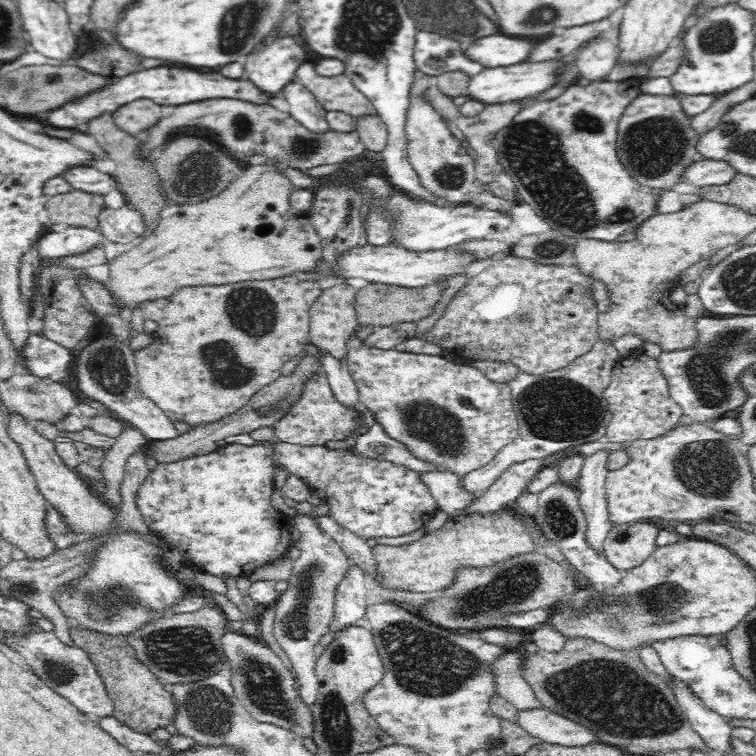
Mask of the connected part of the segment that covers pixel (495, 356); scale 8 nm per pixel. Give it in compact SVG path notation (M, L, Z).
M505 253L505 257L500 259L491 259L490 265L480 272L475 272L475 276L470 278L468 282L458 290L453 298L448 302L445 309L445 314L437 320L438 324L428 330L426 334L420 337L421 340L428 343L434 343L441 348L457 348L462 350L465 348L474 348L474 360L491 360L496 362L510 362L518 367L519 372L524 372L533 375L541 375L558 370L568 366L569 363L574 362L576 358L586 354L592 347L600 340L599 339L599 310L597 304L594 302L594 297L591 295L591 286L594 279L585 275L576 264L570 262L566 265L544 265L544 263L537 263L529 258L522 258L512 254Z

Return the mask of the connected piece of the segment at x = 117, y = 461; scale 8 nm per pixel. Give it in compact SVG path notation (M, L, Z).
M128 425L117 435L116 442L105 451L102 459L97 463L108 489L104 492L104 498L116 510L120 510L123 503L121 486L126 474L124 469L126 460L149 442L138 429Z

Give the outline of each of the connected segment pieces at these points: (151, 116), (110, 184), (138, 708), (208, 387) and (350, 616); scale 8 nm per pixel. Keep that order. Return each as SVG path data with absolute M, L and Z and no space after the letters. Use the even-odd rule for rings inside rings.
M138 99L115 110L114 123L126 133L137 136L158 124L161 119L160 114L162 106L154 104L152 100Z
M76 166L60 176L70 183L73 190L90 194L104 196L117 189L117 180L113 175L98 171L92 166Z
M71 626L69 632L73 642L82 650L87 651L95 668L98 668L100 676L104 678L105 688L110 690L108 694L113 701L113 716L115 718L124 722L132 730L144 734L150 734L153 730L164 728L173 723L176 703L174 703L172 695L165 690L164 683L143 662L137 659L135 650L124 638ZM128 674L132 674L132 678L136 676L140 680L128 680L126 678Z
M293 274L272 280L244 281L229 285L181 287L168 298L142 303L140 310L144 313L146 319L157 322L157 329L155 333L151 334L154 342L135 352L135 363L141 391L146 397L153 400L172 420L182 420L186 424L194 424L194 427L196 424L216 422L216 420L238 411L248 404L250 397L254 396L258 390L275 381L281 375L280 369L285 362L292 360L294 356L298 356L305 350L304 346L309 344L310 338L309 310L313 302L320 296L321 291L318 281Z
M352 562L352 566L347 570L347 576L337 586L335 619L329 626L329 632L321 638L320 651L336 638L336 632L340 632L346 626L356 625L358 618L366 616L368 596L364 583L365 576L366 572Z

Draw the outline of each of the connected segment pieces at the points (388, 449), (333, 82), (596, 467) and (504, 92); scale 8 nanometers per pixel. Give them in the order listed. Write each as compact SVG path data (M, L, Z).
M375 424L368 432L356 439L354 447L366 458L379 459L415 470L418 472L434 471L434 465L416 458L405 444L390 438L384 429Z
M310 59L301 65L296 70L296 80L316 97L326 111L344 112L356 118L377 115L374 105L353 86L351 79L344 74L334 78L319 76L313 66Z
M600 450L584 459L580 478L576 484L579 505L587 522L587 544L599 555L604 554L604 542L612 530L609 519L605 477L610 471L607 460L610 452Z
M523 62L513 66L499 68L485 68L478 75L472 77L465 99L474 99L486 105L502 104L510 101L530 99L536 94L545 92L556 83L558 62Z

